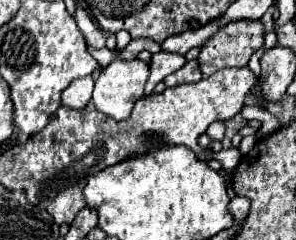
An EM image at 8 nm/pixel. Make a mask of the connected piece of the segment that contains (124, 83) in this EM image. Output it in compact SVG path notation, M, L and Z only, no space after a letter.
M113 59L101 69L93 89L93 103L103 115L123 121L129 117L135 101L143 97L145 83L149 79L149 65L133 59Z

